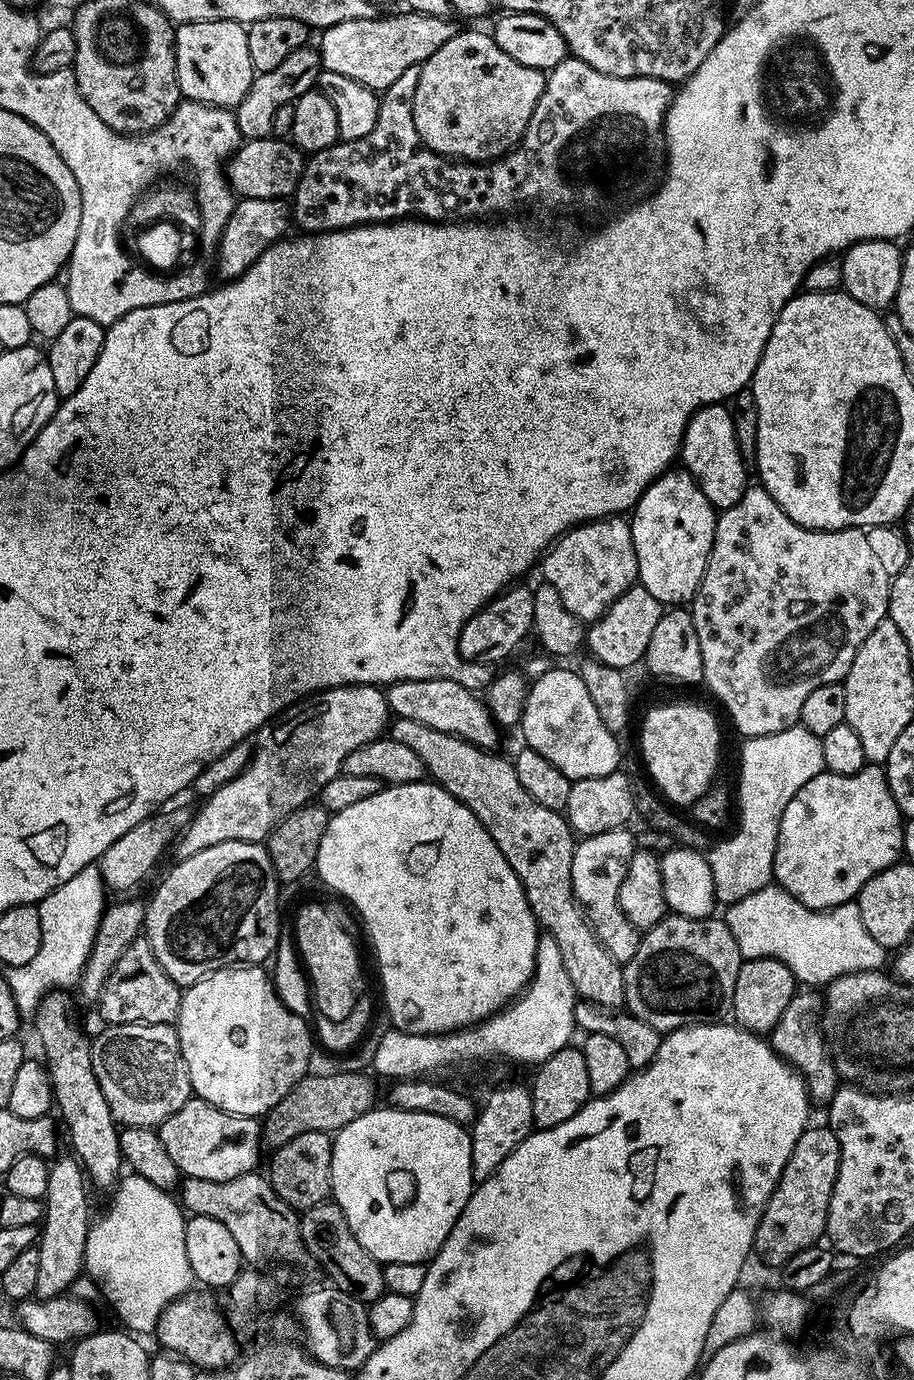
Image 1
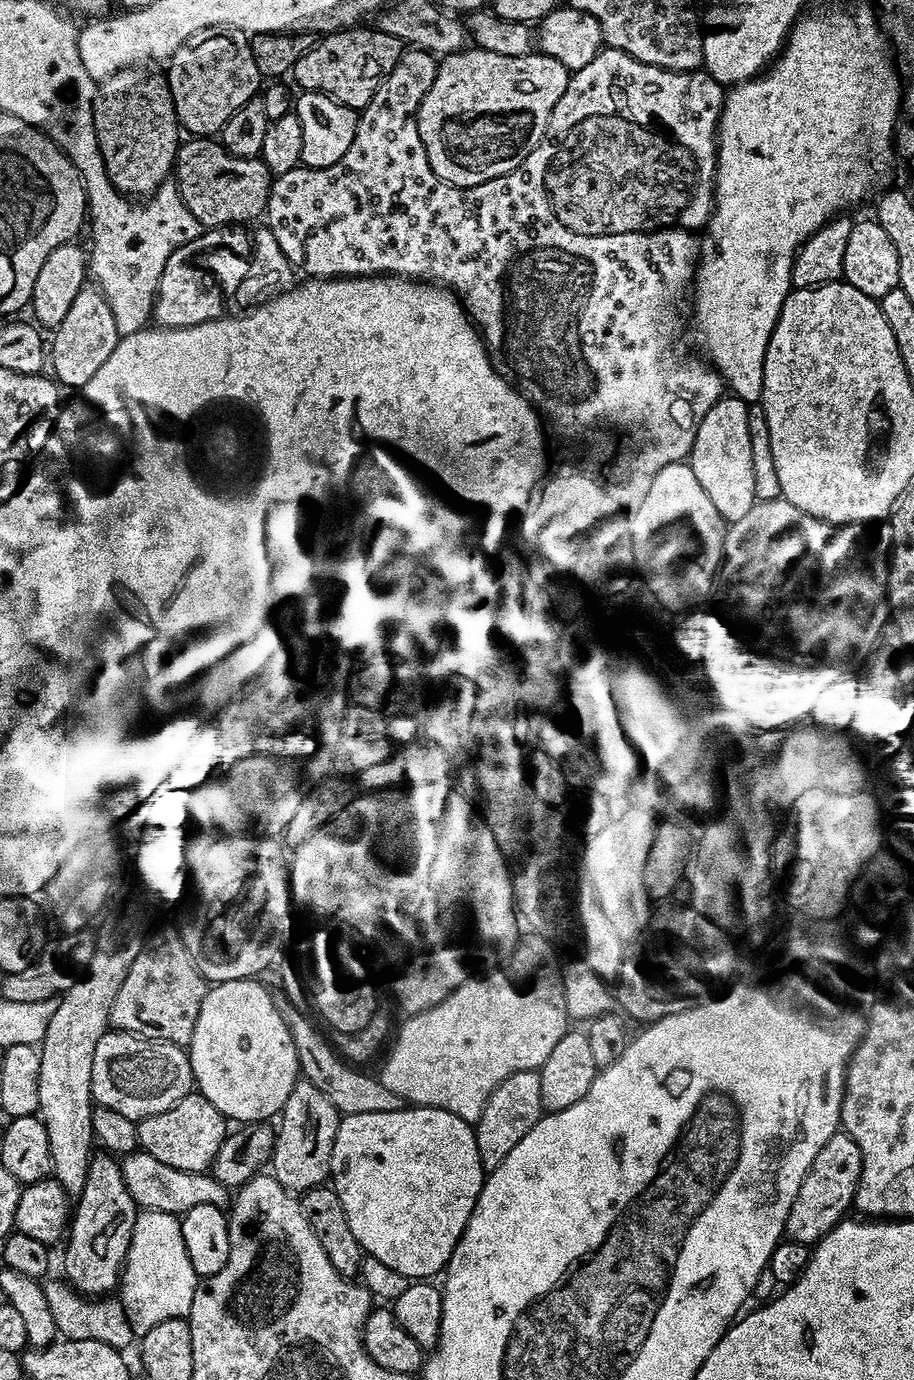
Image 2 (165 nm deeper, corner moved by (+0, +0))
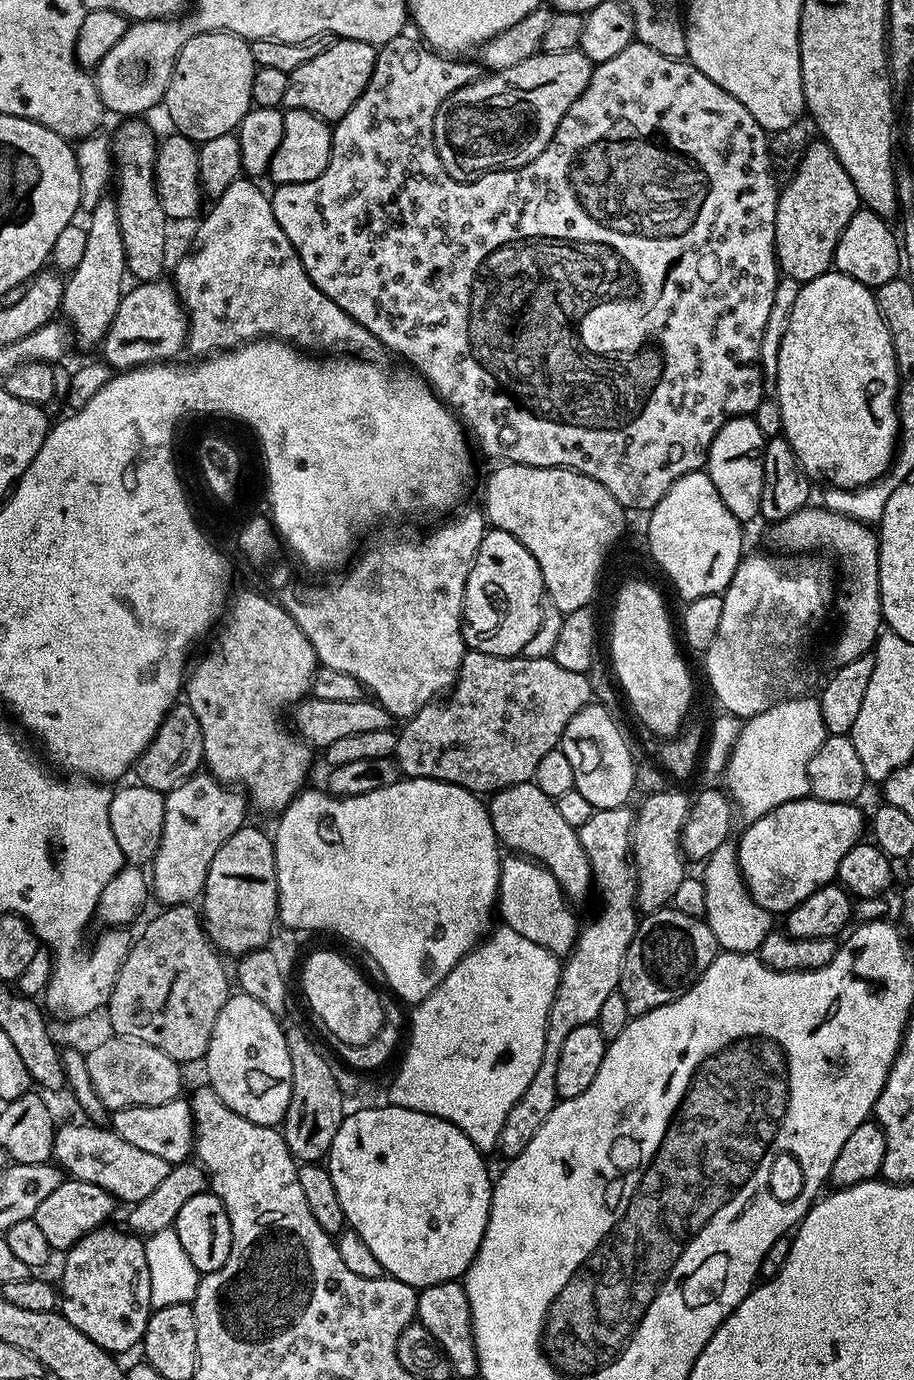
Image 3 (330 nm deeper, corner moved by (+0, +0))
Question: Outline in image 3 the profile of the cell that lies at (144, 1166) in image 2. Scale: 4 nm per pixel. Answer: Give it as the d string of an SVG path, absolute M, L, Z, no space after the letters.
M61 1123L54 1138L52 1155L55 1163L71 1179L94 1182L94 1186L102 1186L102 1190L115 1196L117 1201L124 1203L125 1200L125 1205L131 1206L142 1198L147 1198L164 1181L166 1174L170 1174L172 1165L166 1162L166 1158L157 1158L155 1154L118 1138L111 1127L81 1123Z

